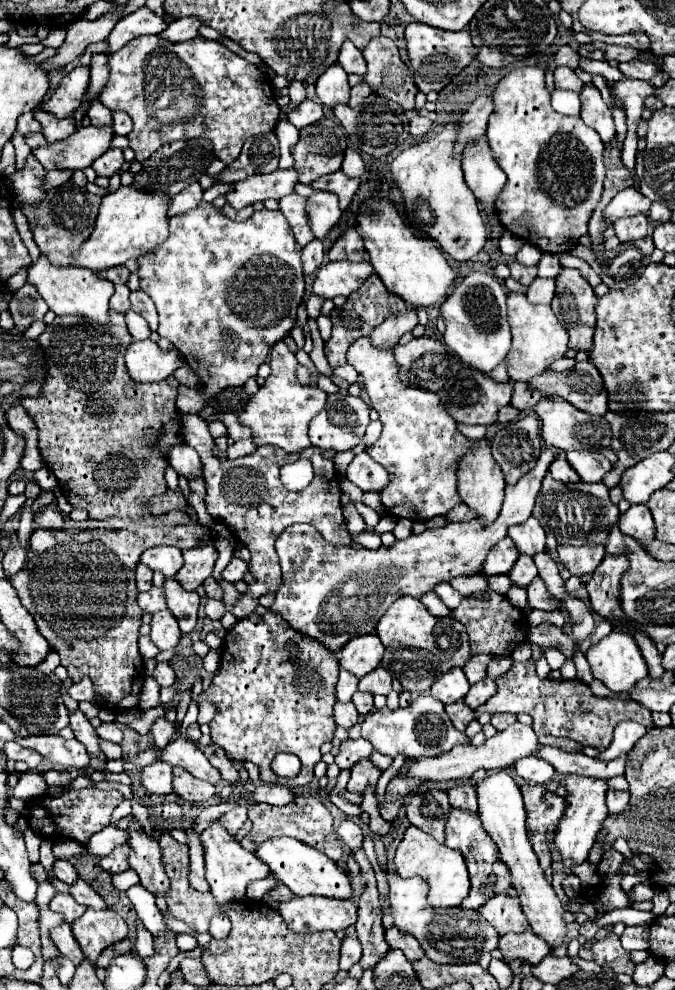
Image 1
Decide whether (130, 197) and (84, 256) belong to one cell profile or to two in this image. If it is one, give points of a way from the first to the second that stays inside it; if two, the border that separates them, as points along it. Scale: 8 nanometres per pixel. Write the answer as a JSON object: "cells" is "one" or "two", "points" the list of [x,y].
{"cells":"one","points":[[111,232]]}

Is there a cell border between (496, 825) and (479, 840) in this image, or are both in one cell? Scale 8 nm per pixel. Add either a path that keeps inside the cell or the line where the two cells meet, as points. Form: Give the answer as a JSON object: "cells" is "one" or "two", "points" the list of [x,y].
{"cells":"two","points":[[477,812],[482,819],[483,827],[488,831],[492,840],[496,842],[500,860],[503,860],[509,868],[513,887]]}

